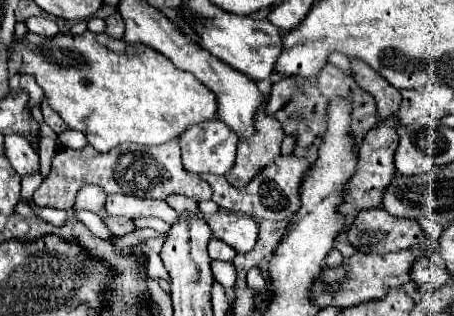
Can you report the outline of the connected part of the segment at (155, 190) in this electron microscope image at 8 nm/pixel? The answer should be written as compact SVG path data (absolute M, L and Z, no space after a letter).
M170 139L158 147L138 147L136 143L122 143L106 153L98 153L90 145L86 145L84 149L56 149L50 175L34 191L34 203L40 207L70 209L74 207L78 189L86 183L96 183L106 193L126 193L148 199L166 199L172 193L192 197L196 201L212 197L212 189L208 187L208 183L196 175L190 175L182 167L178 139Z

